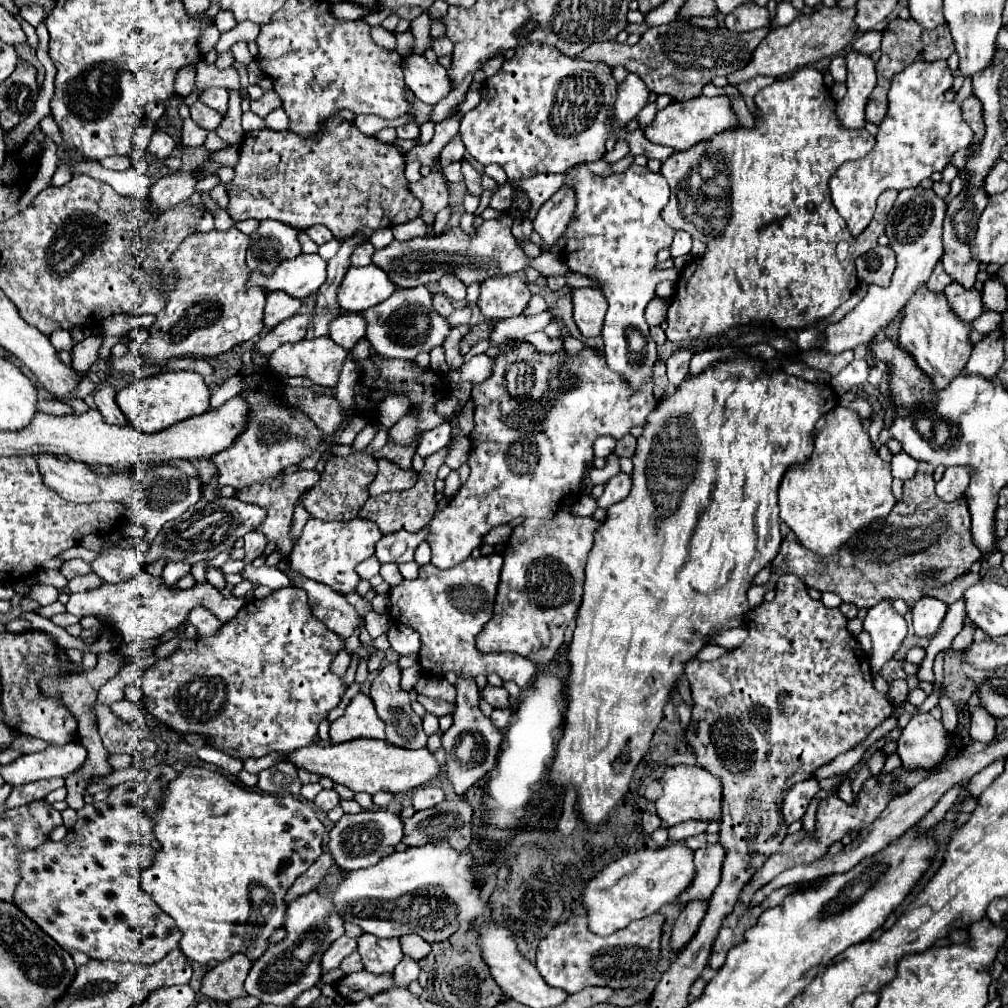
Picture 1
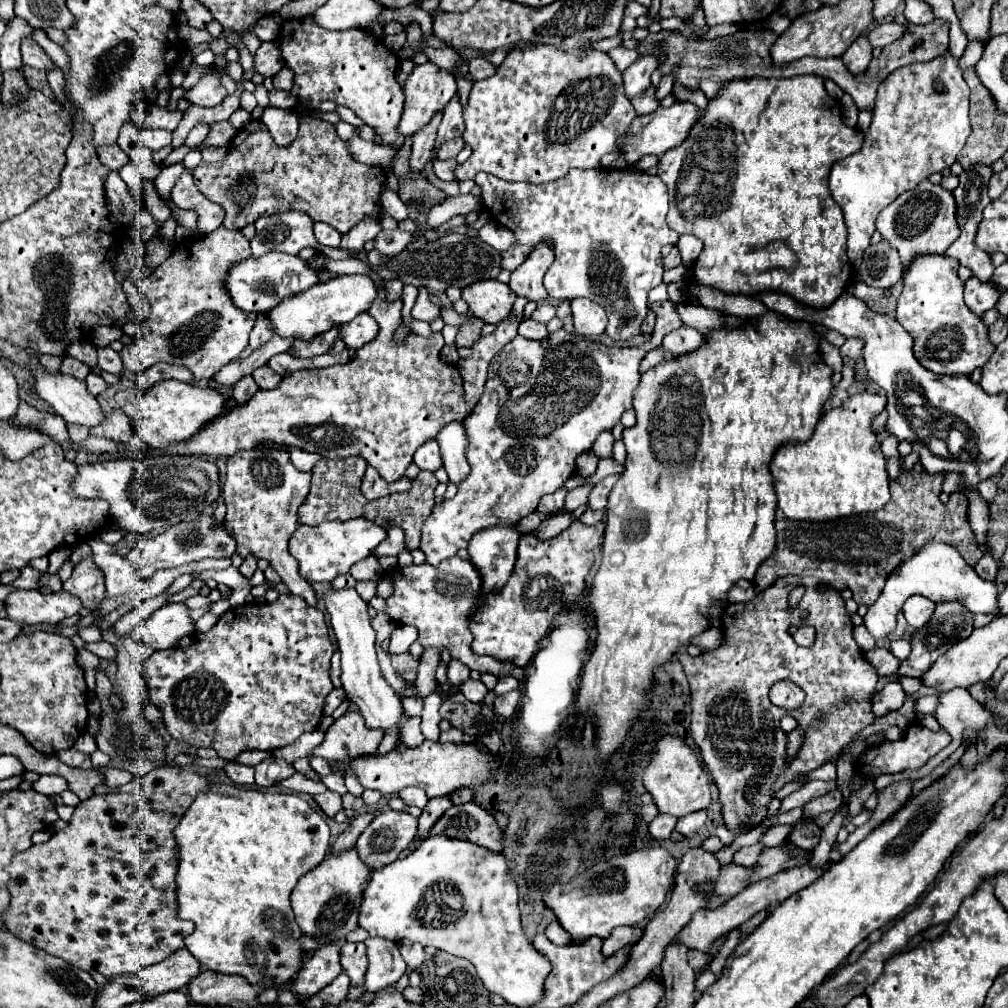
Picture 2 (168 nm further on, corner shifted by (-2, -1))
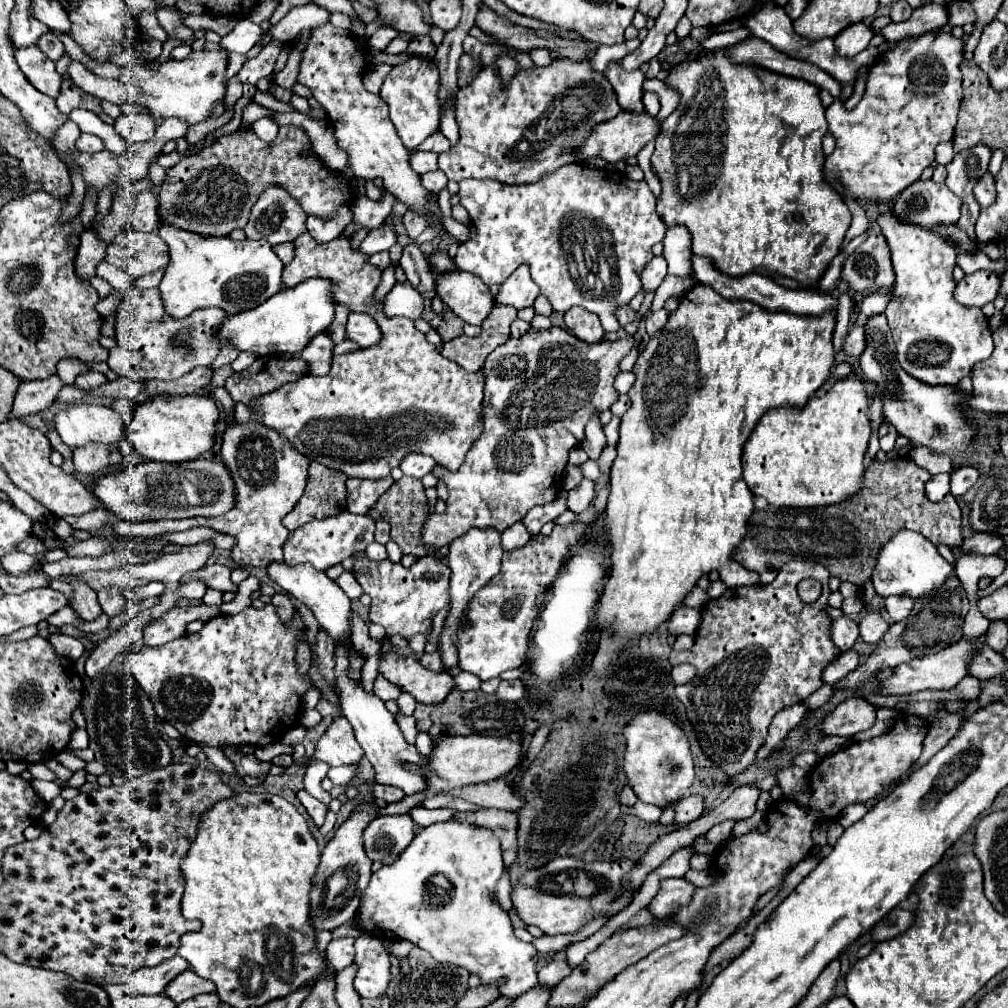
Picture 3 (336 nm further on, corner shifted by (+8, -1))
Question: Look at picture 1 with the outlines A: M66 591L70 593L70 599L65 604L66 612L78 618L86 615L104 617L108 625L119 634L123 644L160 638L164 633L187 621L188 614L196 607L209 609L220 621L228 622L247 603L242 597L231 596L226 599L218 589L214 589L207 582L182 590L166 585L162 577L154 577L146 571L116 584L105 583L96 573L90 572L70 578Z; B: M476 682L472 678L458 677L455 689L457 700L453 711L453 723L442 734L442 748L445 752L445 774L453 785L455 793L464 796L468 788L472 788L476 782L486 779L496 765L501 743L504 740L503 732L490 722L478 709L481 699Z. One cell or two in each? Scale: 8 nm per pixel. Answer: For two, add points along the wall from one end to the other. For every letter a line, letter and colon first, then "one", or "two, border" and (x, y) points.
A: two, border (103, 583), (90, 590), (76, 591), (70, 594)
B: one

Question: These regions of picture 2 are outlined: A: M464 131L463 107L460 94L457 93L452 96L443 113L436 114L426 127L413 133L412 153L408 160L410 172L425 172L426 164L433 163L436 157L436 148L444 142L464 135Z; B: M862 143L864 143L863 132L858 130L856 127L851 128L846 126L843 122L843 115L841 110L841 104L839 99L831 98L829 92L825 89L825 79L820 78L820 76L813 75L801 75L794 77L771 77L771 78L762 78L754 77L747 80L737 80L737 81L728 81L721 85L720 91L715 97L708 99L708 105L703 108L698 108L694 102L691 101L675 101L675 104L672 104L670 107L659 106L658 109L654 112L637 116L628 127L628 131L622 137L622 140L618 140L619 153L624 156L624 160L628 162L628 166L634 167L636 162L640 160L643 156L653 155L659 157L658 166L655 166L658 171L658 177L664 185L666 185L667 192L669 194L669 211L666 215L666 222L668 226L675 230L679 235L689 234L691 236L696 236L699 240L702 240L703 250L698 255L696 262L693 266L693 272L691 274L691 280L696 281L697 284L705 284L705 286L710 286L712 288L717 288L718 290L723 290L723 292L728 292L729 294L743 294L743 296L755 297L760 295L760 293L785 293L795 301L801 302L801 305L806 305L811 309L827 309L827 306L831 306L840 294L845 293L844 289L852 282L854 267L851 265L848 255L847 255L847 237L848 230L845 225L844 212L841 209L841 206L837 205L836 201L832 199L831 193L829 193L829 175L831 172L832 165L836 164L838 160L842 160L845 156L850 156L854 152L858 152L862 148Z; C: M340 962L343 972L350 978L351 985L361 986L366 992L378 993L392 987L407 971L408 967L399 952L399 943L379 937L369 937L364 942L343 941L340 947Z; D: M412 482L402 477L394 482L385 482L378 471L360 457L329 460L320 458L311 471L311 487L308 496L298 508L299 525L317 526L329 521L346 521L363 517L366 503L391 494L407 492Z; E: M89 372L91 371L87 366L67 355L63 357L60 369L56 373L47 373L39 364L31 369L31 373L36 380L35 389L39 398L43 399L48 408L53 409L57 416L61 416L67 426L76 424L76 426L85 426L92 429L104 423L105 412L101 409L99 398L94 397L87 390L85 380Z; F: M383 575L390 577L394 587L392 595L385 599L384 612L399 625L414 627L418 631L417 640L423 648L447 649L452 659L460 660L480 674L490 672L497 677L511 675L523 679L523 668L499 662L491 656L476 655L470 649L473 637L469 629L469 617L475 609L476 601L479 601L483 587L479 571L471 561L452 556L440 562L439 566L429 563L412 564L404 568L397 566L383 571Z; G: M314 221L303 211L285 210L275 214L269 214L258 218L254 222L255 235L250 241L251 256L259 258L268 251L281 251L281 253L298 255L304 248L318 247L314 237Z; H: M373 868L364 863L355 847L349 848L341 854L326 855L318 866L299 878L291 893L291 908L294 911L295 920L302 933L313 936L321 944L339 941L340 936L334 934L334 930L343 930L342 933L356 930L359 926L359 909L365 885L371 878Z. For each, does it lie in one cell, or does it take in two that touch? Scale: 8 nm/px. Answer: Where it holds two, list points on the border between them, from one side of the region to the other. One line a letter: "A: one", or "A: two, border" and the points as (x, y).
A: two, border (442, 113), (436, 132), (434, 144), (436, 147)
B: two, border (704, 109), (683, 141), (668, 149), (659, 157)
C: two, border (364, 943), (367, 958), (367, 967), (363, 975), (363, 986), (365, 988)
D: two, border (368, 465), (361, 477), (360, 491), (369, 500)
E: two, border (56, 371), (72, 375), (84, 381)
F: one
G: one
H: one

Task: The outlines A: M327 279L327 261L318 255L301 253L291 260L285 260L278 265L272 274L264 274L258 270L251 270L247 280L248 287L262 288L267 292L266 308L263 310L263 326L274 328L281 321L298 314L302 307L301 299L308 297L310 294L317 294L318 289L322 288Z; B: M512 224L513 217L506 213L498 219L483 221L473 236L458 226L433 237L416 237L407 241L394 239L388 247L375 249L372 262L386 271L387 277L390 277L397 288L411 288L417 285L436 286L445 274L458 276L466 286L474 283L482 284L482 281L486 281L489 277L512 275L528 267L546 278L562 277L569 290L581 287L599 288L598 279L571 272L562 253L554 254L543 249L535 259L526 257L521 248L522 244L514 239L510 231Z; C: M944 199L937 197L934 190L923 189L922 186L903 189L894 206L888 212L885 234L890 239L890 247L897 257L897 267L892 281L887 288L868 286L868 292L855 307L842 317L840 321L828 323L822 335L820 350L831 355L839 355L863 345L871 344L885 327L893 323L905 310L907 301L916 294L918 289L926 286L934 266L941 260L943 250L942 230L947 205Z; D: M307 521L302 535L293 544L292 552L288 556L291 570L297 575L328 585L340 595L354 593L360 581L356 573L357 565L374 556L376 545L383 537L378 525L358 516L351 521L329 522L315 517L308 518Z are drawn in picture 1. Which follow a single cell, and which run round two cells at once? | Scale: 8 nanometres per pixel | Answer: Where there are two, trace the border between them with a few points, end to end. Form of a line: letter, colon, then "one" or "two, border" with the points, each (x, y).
A: two, border (267, 294), (270, 291), (278, 290), (300, 299)
B: one
C: one
D: one

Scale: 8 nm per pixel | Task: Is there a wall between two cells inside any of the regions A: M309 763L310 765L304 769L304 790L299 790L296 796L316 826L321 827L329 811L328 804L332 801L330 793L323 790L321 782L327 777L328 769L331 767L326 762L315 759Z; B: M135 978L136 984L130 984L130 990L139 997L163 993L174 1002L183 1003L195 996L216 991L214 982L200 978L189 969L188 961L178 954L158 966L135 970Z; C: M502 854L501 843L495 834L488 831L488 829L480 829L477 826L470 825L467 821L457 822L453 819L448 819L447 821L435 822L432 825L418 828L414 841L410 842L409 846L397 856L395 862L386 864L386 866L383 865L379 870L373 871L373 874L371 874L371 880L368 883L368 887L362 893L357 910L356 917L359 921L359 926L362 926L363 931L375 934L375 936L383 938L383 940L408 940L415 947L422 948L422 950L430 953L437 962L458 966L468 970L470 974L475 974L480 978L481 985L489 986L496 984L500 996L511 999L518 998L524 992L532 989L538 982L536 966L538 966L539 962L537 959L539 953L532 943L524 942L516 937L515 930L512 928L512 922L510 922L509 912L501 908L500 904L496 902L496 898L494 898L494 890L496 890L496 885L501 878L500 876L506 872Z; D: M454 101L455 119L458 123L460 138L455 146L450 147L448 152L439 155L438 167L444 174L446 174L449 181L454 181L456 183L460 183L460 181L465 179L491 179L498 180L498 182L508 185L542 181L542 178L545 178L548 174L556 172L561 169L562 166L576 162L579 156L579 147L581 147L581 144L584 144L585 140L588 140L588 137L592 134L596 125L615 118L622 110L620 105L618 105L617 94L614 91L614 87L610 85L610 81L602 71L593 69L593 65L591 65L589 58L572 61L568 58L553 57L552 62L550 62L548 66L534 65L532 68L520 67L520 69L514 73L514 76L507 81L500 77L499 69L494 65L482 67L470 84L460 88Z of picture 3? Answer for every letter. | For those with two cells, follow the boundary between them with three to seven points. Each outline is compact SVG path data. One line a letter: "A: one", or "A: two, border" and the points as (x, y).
A: two, border (304, 790), (316, 798), (327, 805)
B: two, border (188, 969), (182, 971), (164, 989), (163, 993)
C: one
D: one

